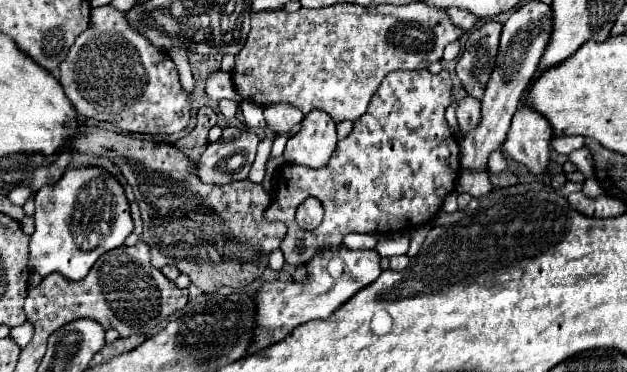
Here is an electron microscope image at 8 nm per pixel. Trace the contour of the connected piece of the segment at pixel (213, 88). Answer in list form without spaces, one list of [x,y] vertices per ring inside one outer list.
[[[213,72],[207,80],[207,96],[215,102],[223,100],[223,98],[229,98],[229,100],[237,100],[241,102],[243,98],[239,98],[239,94],[235,94],[235,86],[231,86],[231,74],[227,72]]]

